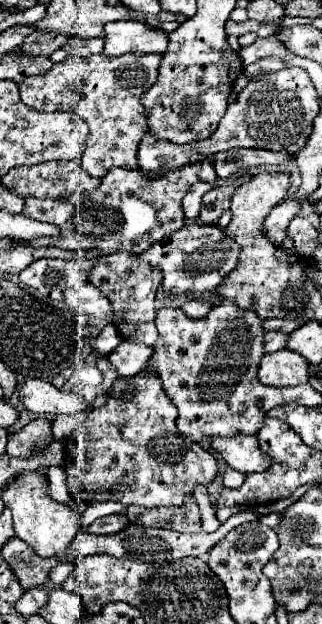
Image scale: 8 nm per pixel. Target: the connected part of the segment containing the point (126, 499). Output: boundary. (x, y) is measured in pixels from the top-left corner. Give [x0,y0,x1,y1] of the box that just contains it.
[68,367,218,507]

